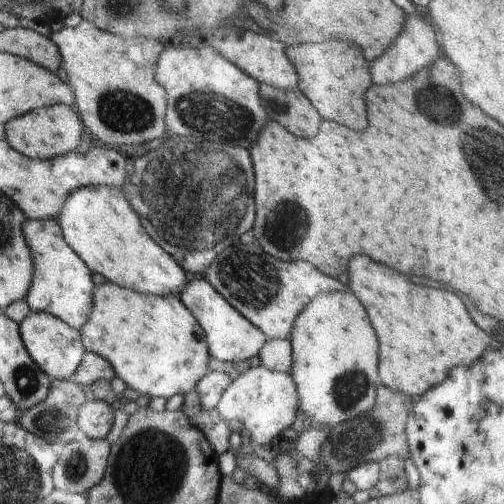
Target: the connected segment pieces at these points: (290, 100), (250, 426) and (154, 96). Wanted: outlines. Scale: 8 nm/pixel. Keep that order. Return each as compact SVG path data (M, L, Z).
M259 84L260 101L268 118L274 118L298 138L312 138L320 126L320 114L299 89L280 90Z
M264 365L251 367L240 373L221 394L216 406L218 414L228 422L241 422L244 432L252 438L253 444L268 444L290 426L298 416L297 386L291 373L270 370Z
M85 18L76 28L64 27L50 39L58 48L68 84L75 95L75 111L85 131L106 147L138 145L164 136L166 92L156 82L156 60L165 50L161 40L126 39L102 31Z

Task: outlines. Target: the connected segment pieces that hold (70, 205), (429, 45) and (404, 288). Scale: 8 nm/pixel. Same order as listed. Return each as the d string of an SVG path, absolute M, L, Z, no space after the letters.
M84 186L80 190L68 196L64 202L64 208L58 219L64 240L76 255L90 266L90 270L100 272L106 280L130 288L132 292L144 294L144 296L180 296L184 286L188 284L186 272L178 266L170 254L166 254L152 238L148 238L146 230L140 226L140 220L136 212L132 210L128 200L122 194L122 188L110 188L110 186Z
M406 14L403 27L392 44L376 58L376 62L370 64L372 82L376 85L386 85L388 82L400 82L404 78L411 77L424 67L429 67L440 54L440 46L436 42L436 34L426 18L412 14Z
M356 256L350 262L350 288L364 304L376 336L380 340L380 364L378 374L380 382L393 391L408 393L411 397L422 396L429 388L439 385L454 366L468 366L477 361L486 349L496 349L501 346L492 339L492 334L482 332L466 312L462 300L448 290L418 286L410 282L404 274L380 266L372 262L368 256Z

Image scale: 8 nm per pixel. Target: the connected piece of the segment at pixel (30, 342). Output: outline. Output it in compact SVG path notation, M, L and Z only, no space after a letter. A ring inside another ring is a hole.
M34 311L28 313L28 316L19 324L19 331L22 342L32 360L51 379L59 381L72 379L86 351L79 331L74 330L50 313L35 313Z

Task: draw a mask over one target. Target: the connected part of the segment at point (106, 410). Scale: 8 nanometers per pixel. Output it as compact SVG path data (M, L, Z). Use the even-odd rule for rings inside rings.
M89 398L79 408L80 435L91 439L105 439L115 419L115 408L106 401Z

